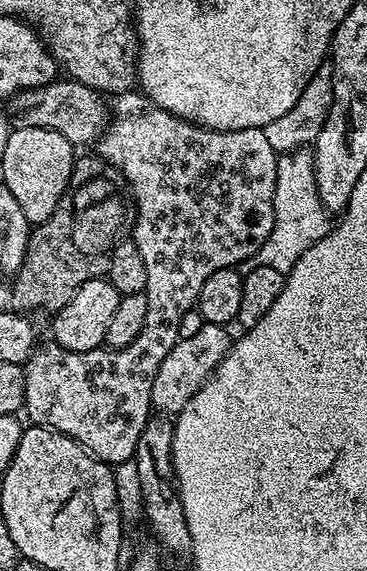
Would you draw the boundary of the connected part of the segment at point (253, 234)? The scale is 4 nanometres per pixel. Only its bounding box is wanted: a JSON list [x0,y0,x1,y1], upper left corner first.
[22,90,279,465]

